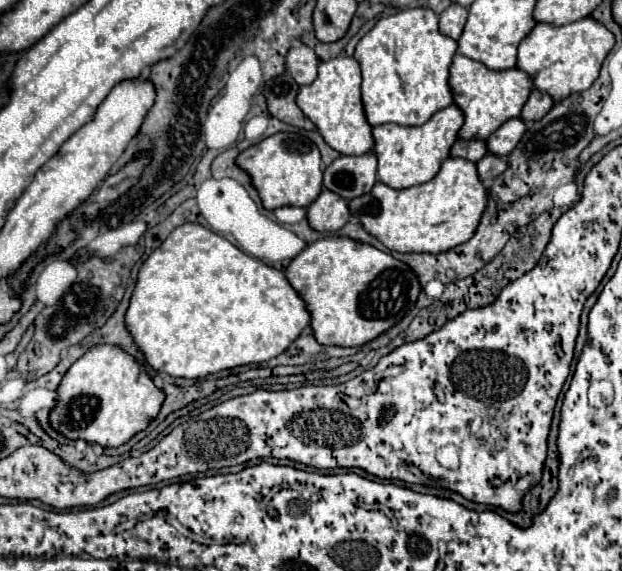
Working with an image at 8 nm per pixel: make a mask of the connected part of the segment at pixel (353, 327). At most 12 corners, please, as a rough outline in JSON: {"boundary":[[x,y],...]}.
{"boundary":[[347,237],[285,269],[317,343],[359,347],[419,297],[413,271]]}

